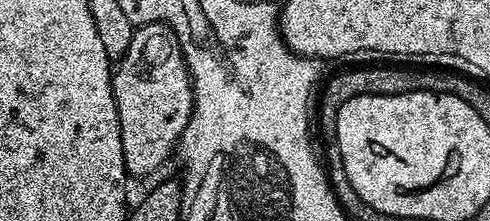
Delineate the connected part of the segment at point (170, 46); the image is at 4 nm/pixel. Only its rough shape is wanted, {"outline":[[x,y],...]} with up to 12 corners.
{"outline":[[142,24],[112,74],[124,168],[148,176],[192,117],[167,24]]}

